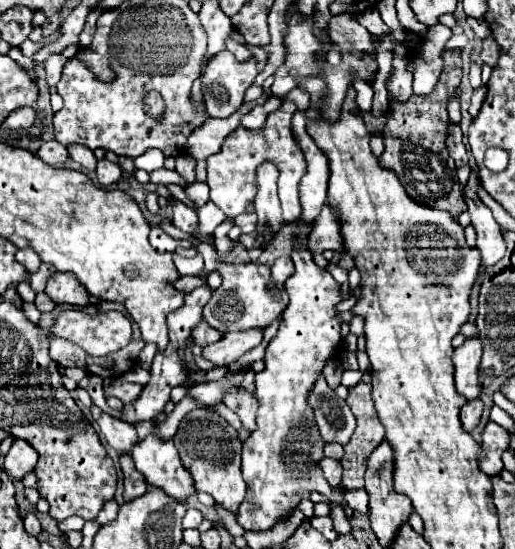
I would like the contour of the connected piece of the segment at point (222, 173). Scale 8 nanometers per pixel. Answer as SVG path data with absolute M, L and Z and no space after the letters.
M284 102L278 110L268 114L268 122L264 130L246 130L238 126L230 132L220 148L220 152L206 158L208 170L208 186L210 186L210 200L228 216L234 218L242 214L254 198L254 170L264 160L274 160L280 178L278 178L278 196L282 204L282 214L286 222L296 222L300 218L300 202L298 202L298 182L306 174L306 160L302 156L302 148L298 148L298 140L294 140L294 132L290 132L292 114L296 106L292 102Z

